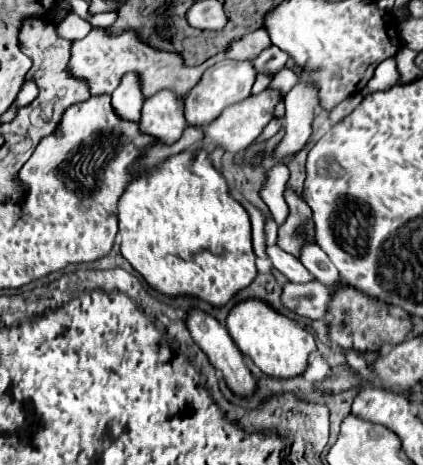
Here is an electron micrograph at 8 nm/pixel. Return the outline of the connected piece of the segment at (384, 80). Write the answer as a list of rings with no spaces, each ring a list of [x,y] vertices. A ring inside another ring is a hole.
[[[391,57],[391,59],[384,60],[383,63],[379,63],[379,67],[375,69],[375,75],[373,75],[373,79],[369,81],[369,85],[363,89],[363,95],[371,93],[371,91],[375,91],[375,89],[387,89],[387,87],[395,85],[395,83],[397,83],[397,77],[399,77],[399,73],[397,73],[397,67],[395,67],[395,59]]]

